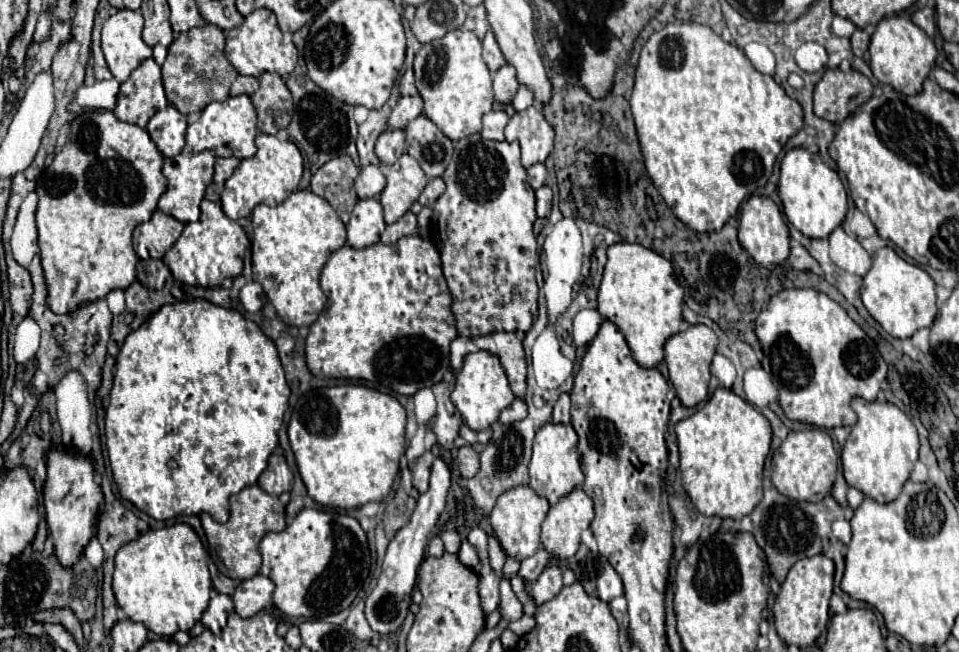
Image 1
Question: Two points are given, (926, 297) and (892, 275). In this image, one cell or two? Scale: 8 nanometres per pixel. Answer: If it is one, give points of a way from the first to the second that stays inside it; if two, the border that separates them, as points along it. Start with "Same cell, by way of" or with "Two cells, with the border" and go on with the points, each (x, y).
Same cell, by way of (913, 284)

